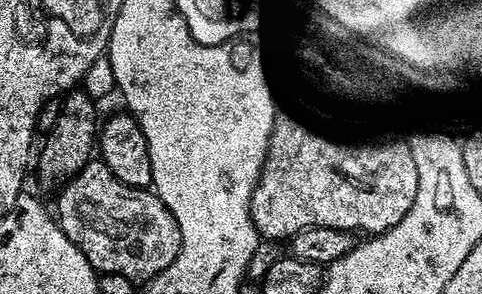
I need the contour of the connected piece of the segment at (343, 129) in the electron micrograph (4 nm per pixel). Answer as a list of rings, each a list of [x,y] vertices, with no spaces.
[[[304,90],[287,99],[286,105],[290,112],[280,117],[276,137],[268,146],[268,159],[250,200],[250,216],[261,239],[287,240],[312,226],[347,232],[361,230],[364,236],[379,236],[410,212],[418,194],[418,164],[414,164],[412,147],[407,141],[395,138],[374,119],[359,114],[324,90]]]

